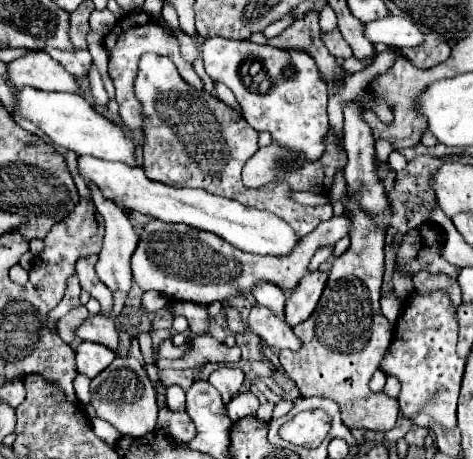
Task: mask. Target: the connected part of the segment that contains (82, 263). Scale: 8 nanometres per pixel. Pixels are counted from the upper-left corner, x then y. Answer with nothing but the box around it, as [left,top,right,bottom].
[77,256,113,316]

